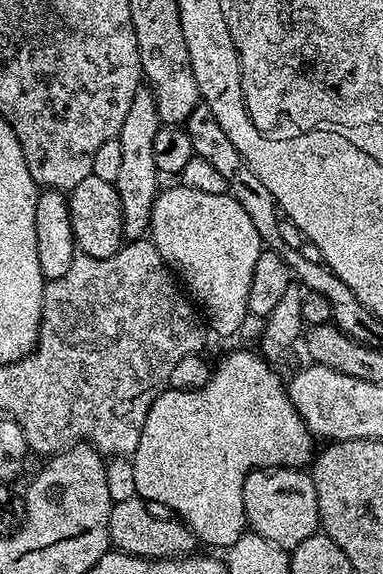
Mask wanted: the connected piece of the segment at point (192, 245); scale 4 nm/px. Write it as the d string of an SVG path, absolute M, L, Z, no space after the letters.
M175 183L171 189L163 188L154 201L148 237L154 242L156 251L160 251L167 265L180 278L189 296L204 310L204 321L209 332L219 333L222 337L232 336L245 323L250 313L248 287L252 287L252 271L264 248L255 224L240 207L240 203L227 192L208 195L199 189Z

